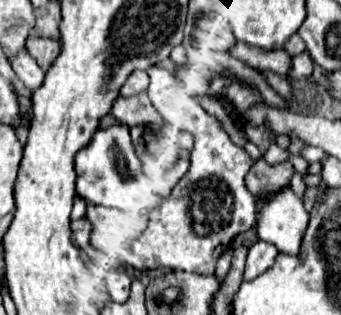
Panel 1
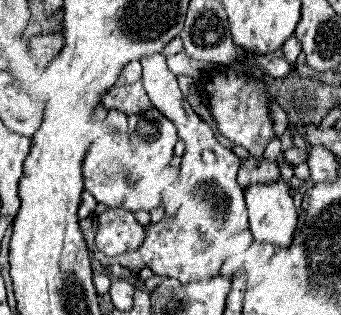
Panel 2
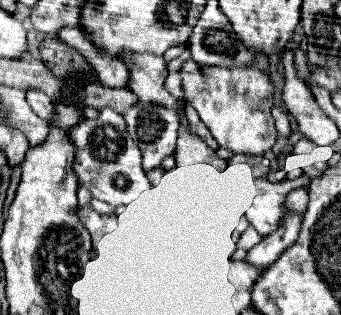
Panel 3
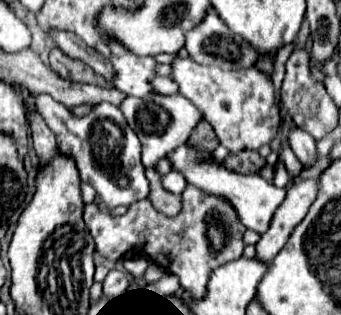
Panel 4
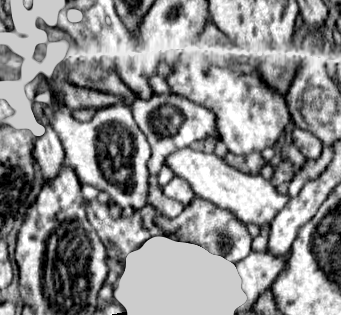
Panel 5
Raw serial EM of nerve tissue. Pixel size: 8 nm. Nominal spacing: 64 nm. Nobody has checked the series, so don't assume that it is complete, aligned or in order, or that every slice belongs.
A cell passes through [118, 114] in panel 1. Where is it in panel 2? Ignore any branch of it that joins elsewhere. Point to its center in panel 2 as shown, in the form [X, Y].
[133, 100]

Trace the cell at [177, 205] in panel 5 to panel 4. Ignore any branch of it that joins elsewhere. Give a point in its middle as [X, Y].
[170, 204]

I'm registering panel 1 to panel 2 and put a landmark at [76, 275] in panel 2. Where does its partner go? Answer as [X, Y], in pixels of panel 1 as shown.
[71, 278]

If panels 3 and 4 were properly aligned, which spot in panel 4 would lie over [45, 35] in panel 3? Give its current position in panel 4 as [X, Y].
[51, 38]

